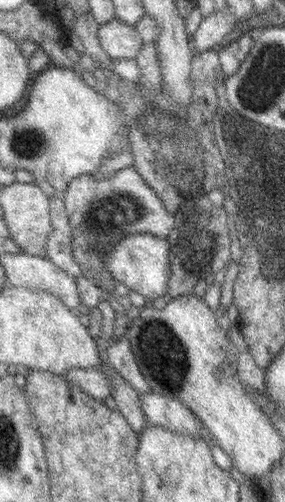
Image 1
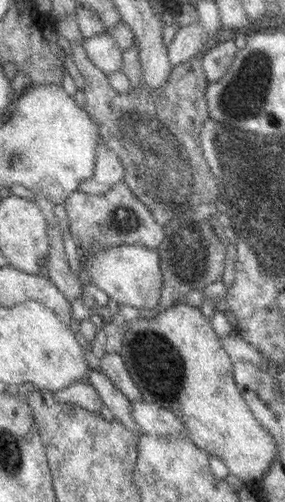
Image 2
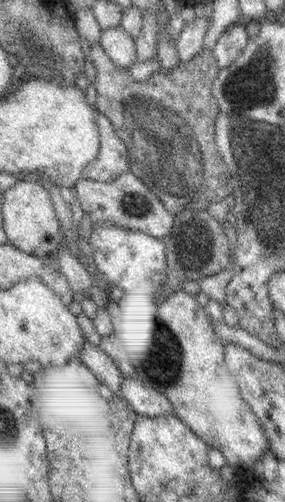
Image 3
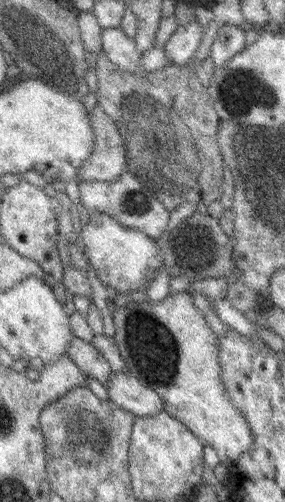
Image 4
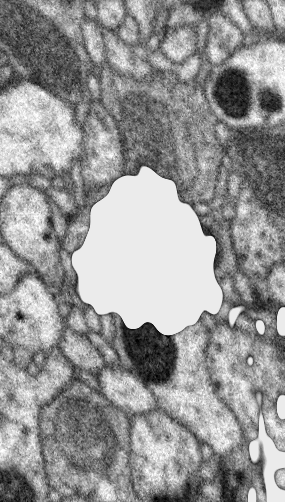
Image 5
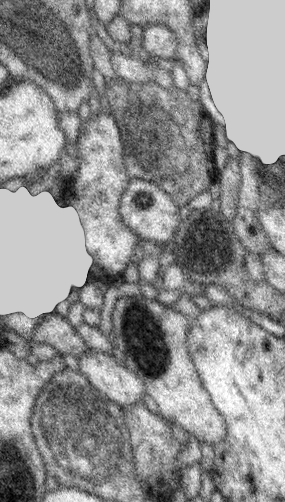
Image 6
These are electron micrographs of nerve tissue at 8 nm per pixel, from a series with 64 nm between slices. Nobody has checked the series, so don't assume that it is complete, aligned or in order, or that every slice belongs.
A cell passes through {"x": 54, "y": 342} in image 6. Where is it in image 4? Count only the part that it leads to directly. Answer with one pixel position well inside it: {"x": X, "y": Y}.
{"x": 85, "y": 356}

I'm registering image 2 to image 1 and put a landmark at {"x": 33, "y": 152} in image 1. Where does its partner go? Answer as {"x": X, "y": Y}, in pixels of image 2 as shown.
{"x": 26, "y": 165}

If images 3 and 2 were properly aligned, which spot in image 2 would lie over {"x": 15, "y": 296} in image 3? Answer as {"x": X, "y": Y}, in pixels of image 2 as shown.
{"x": 14, "y": 315}

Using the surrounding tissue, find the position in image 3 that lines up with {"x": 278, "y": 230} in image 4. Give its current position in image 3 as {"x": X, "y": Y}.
{"x": 276, "y": 229}

